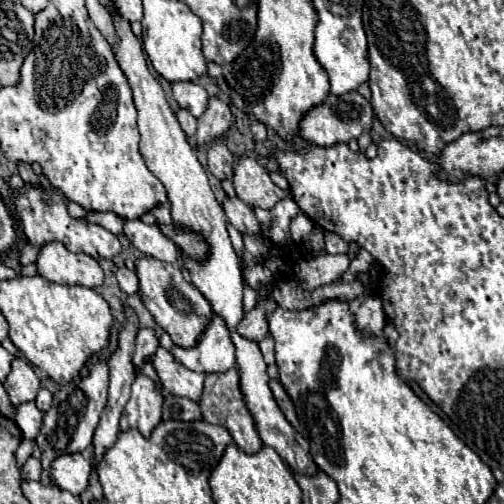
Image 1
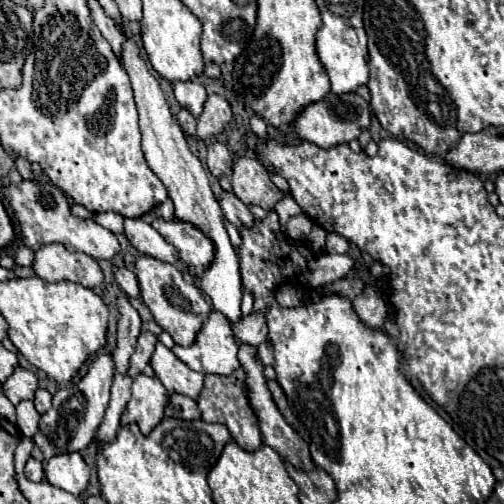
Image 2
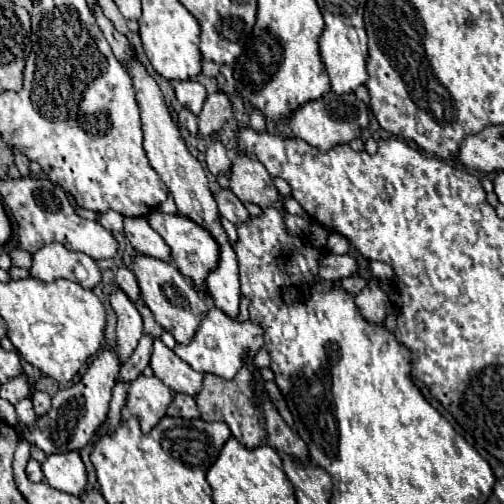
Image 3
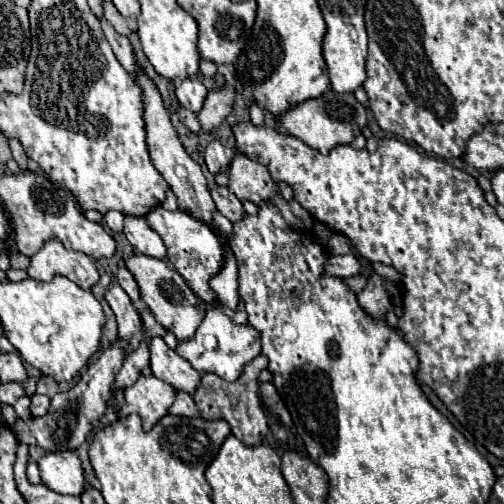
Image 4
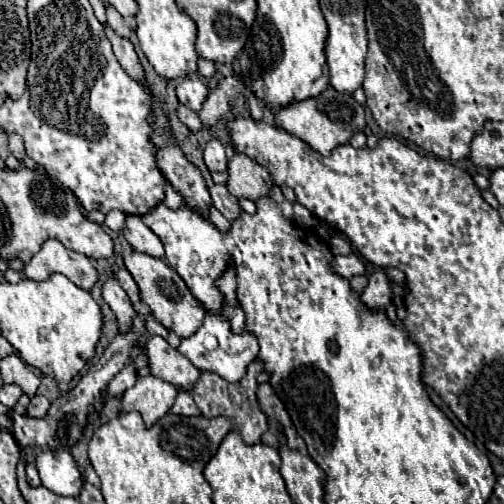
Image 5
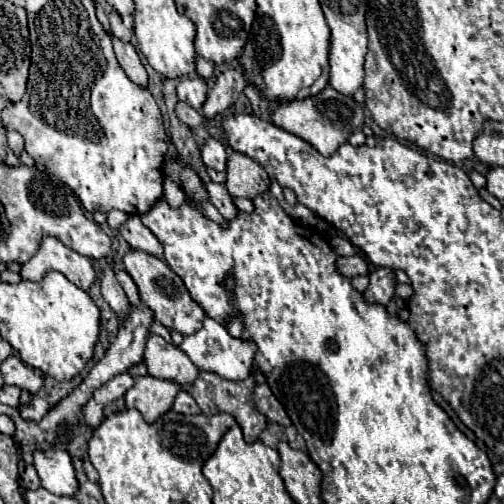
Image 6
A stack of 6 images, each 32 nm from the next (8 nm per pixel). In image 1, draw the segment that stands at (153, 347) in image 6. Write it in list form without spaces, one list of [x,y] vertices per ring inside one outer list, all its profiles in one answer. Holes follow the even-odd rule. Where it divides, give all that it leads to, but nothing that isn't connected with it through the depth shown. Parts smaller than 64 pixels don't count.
[[[162,346],[156,350],[156,358],[152,364],[162,380],[164,390],[168,390],[174,396],[184,396],[184,398],[190,398],[196,402],[200,400],[204,378],[206,378],[204,374],[198,374],[198,372],[184,368]]]

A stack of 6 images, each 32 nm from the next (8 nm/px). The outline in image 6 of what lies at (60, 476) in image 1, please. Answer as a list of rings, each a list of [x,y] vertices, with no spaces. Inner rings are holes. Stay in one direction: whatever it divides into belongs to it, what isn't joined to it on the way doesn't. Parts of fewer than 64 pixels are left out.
[[[36,450],[34,466],[42,486],[58,496],[74,496],[78,488],[76,470],[66,450]]]

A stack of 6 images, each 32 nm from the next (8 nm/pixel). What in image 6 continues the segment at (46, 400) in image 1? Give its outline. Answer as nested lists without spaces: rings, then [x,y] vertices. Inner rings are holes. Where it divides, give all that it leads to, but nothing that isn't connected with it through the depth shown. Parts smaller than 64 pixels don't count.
[[[34,396],[32,402],[22,408],[22,418],[28,418],[28,420],[42,420],[46,412],[48,412],[48,402],[46,402],[46,398]]]

